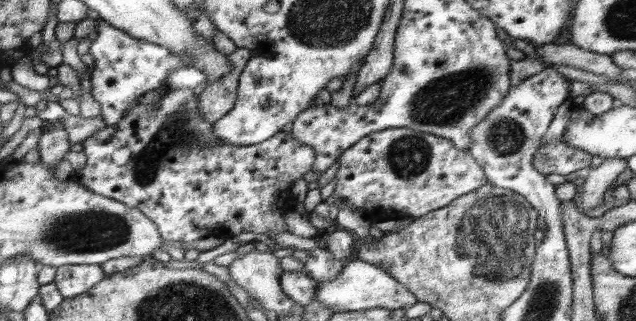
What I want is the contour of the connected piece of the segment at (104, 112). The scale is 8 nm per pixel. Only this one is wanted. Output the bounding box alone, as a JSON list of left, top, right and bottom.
[87,19,194,126]

